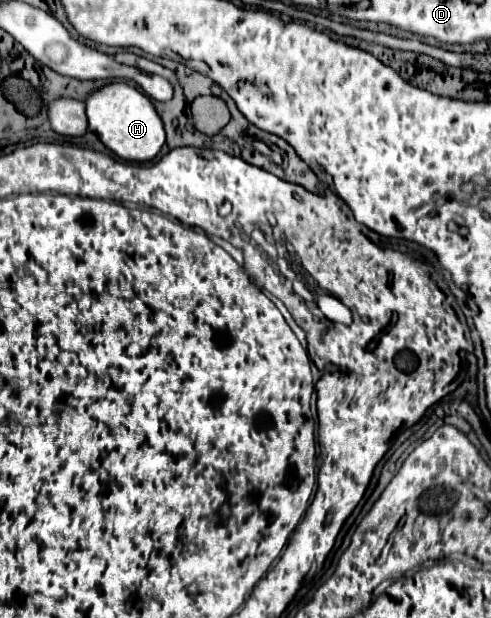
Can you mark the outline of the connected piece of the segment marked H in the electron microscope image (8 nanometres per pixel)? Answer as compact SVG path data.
M112 82L90 94L86 98L86 116L90 130L96 132L100 142L122 160L148 162L156 158L166 140L162 120L156 114L152 102L126 82Z

